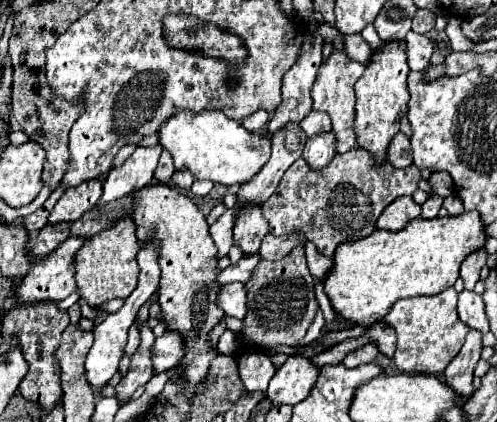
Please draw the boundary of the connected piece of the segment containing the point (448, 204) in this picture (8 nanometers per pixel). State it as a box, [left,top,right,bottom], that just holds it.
[443,193,464,215]

